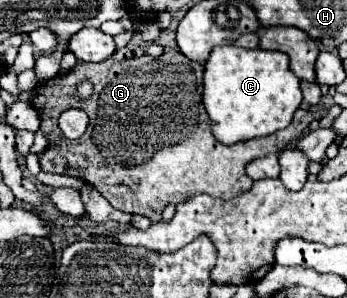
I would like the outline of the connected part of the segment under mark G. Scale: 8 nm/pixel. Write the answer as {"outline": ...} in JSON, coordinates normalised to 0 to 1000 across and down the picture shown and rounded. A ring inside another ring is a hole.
{"outline":[[[487,154],[452,195],[412,181],[401,195],[389,188],[354,208],[331,208],[314,195],[297,215],[228,215],[205,228],[193,255],[107,282],[95,356],[118,389],[118,436],[141,456],[141,483],[112,530],[118,570],[216,591],[285,638],[331,698],[378,718],[412,718],[435,745],[452,745],[464,732],[464,711],[481,685],[516,685],[556,651],[602,651],[637,671],[666,671],[689,651],[706,651],[712,638],[723,638],[729,617],[729,604],[706,584],[706,557],[735,530],[752,530],[764,517],[804,517],[810,503],[821,503],[839,477],[862,470],[885,443],[890,409],[902,403],[902,376],[879,376],[862,362],[827,430],[798,436],[775,456],[683,477],[666,490],[620,477],[602,423],[602,389],[585,356],[585,221],[533,195],[516,168]],[[233,268],[262,268],[274,289],[256,342],[222,342],[210,322],[193,315],[193,289],[228,282]],[[193,362],[228,362],[256,383],[256,430],[228,470],[187,463],[164,423],[164,396]]]}

